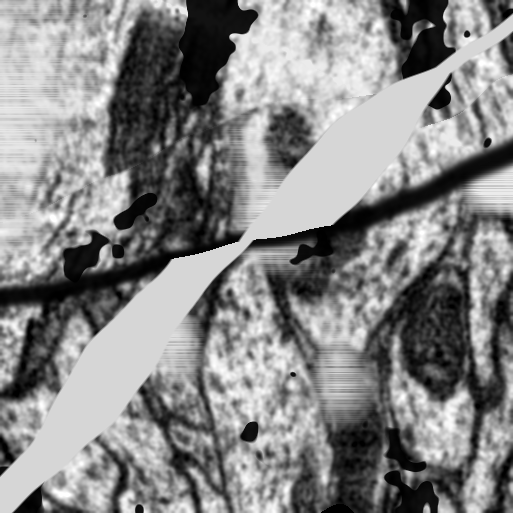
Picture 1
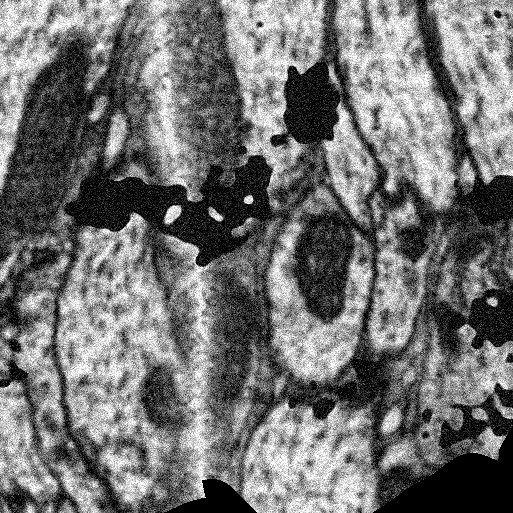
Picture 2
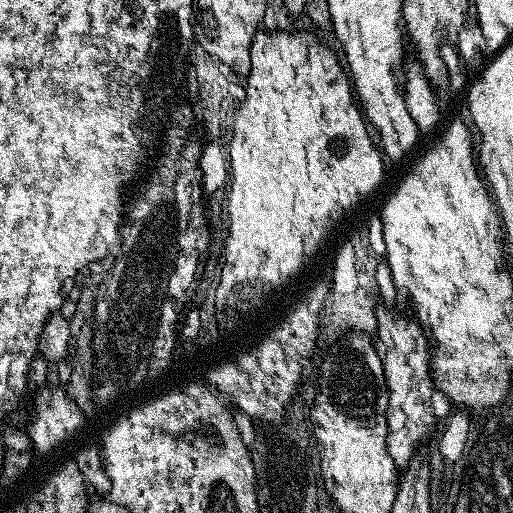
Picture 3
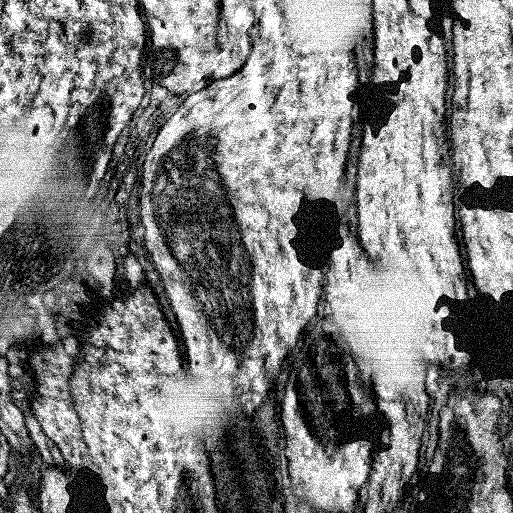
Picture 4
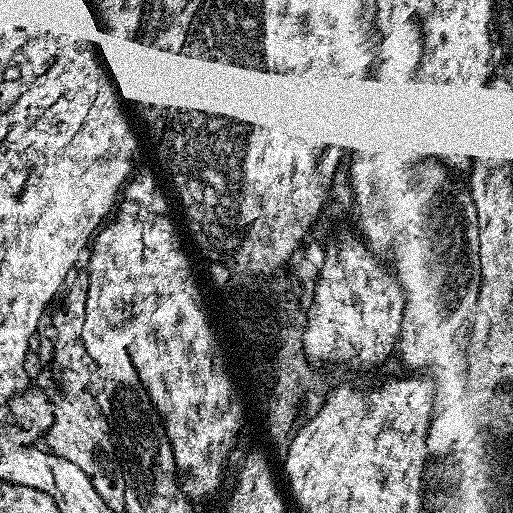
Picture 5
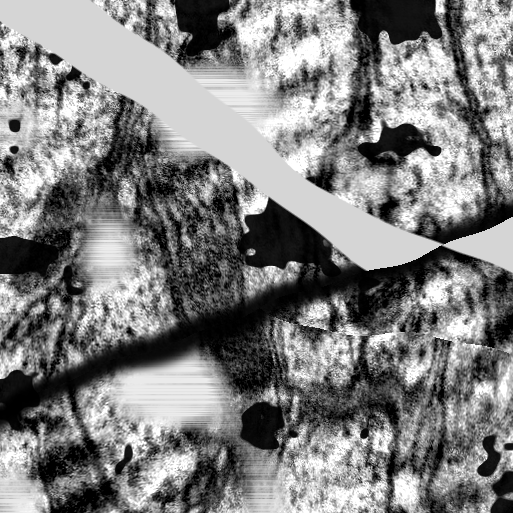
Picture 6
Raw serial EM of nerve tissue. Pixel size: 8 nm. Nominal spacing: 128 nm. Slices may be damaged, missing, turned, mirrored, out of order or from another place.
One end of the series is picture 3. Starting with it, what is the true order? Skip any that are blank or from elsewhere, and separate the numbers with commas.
3, 1, 4, 2, 6, 5

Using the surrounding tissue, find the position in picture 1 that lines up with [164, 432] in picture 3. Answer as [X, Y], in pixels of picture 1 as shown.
[265, 439]

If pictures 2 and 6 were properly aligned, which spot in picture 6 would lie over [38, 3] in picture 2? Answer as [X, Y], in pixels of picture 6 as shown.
[43, 79]

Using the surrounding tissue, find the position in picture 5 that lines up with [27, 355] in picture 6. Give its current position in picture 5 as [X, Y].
[63, 322]

